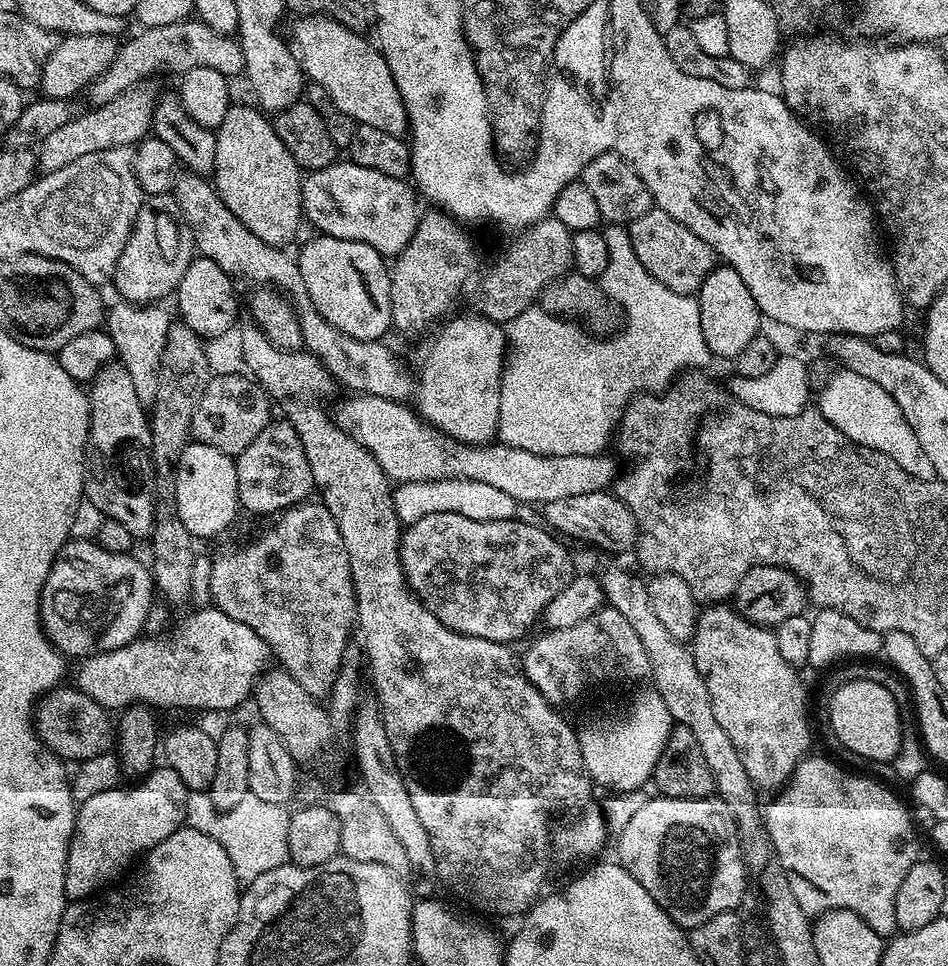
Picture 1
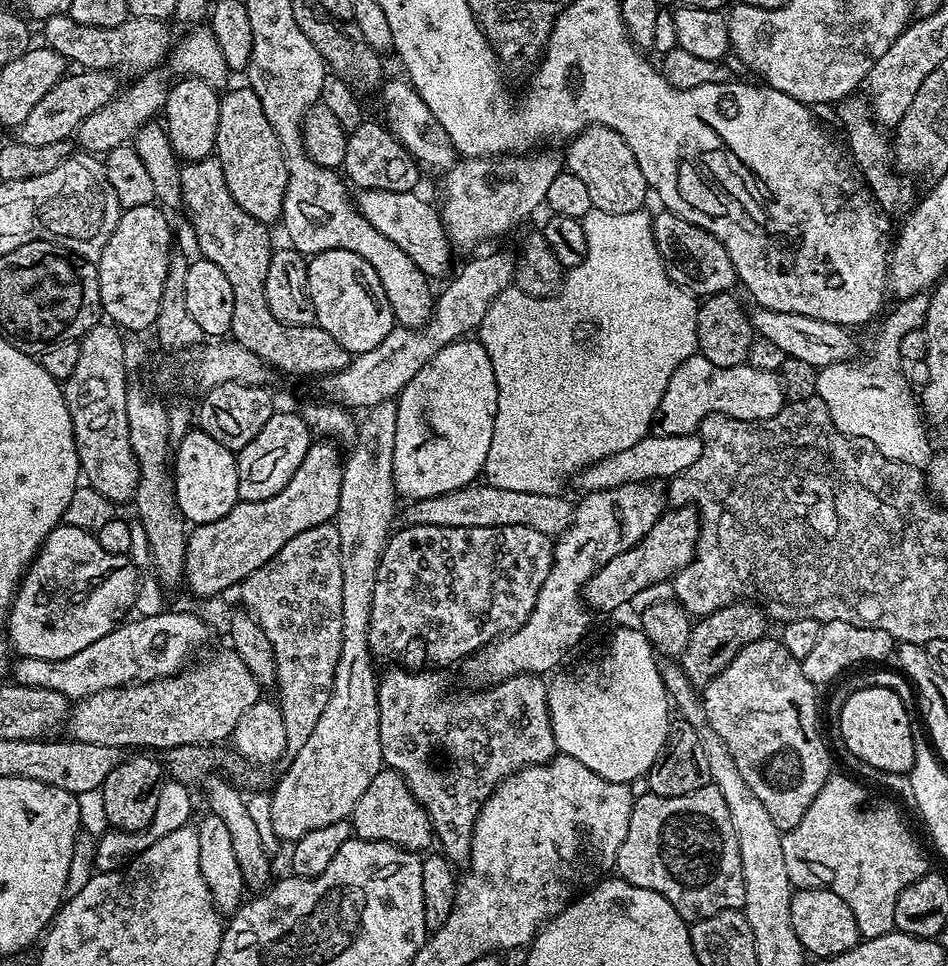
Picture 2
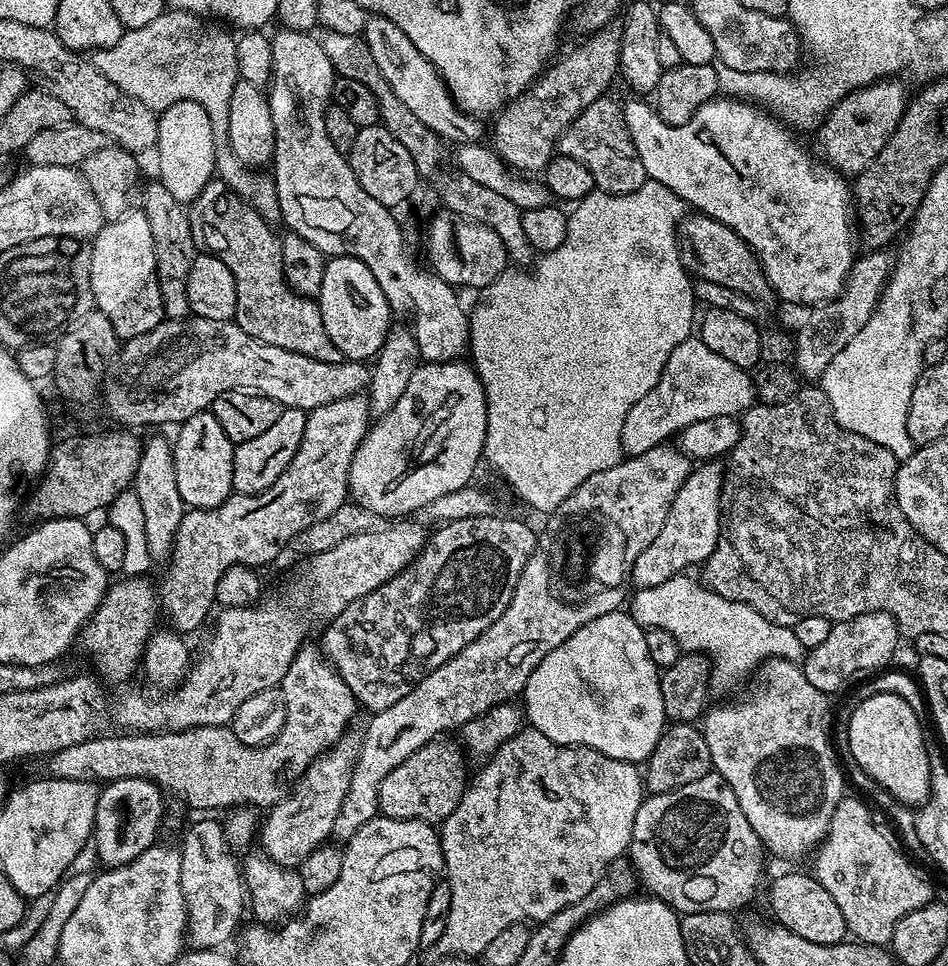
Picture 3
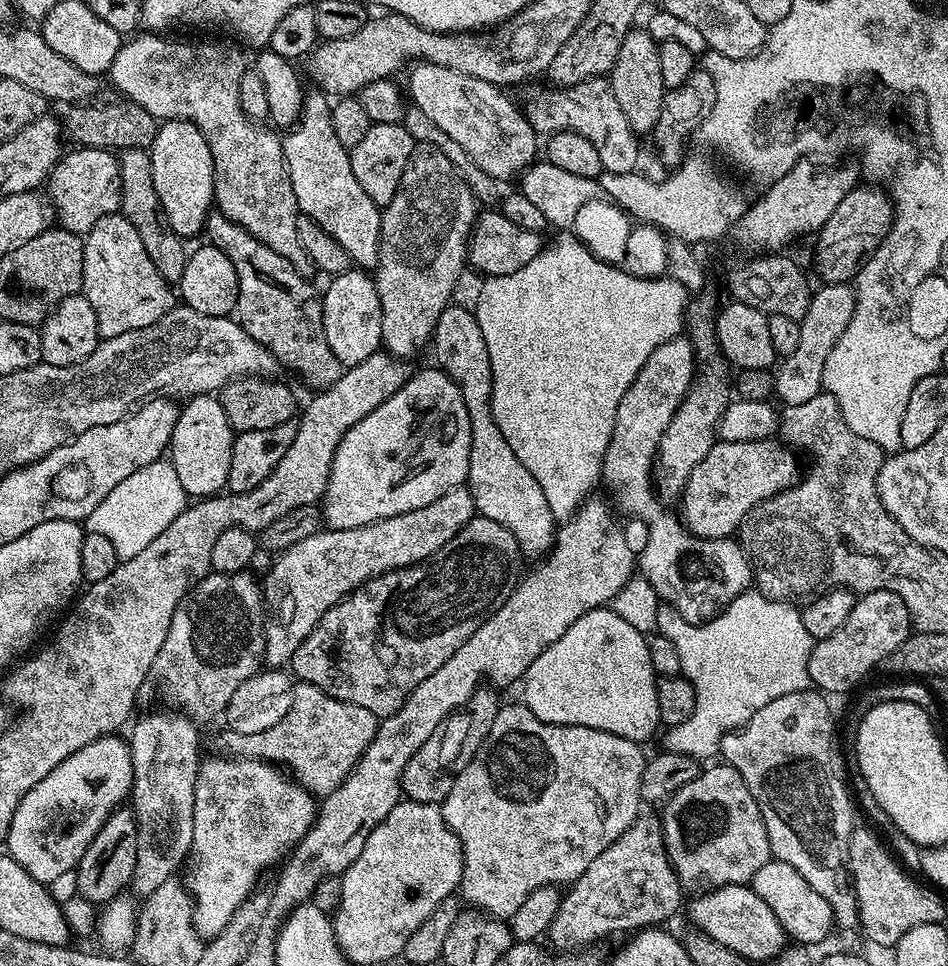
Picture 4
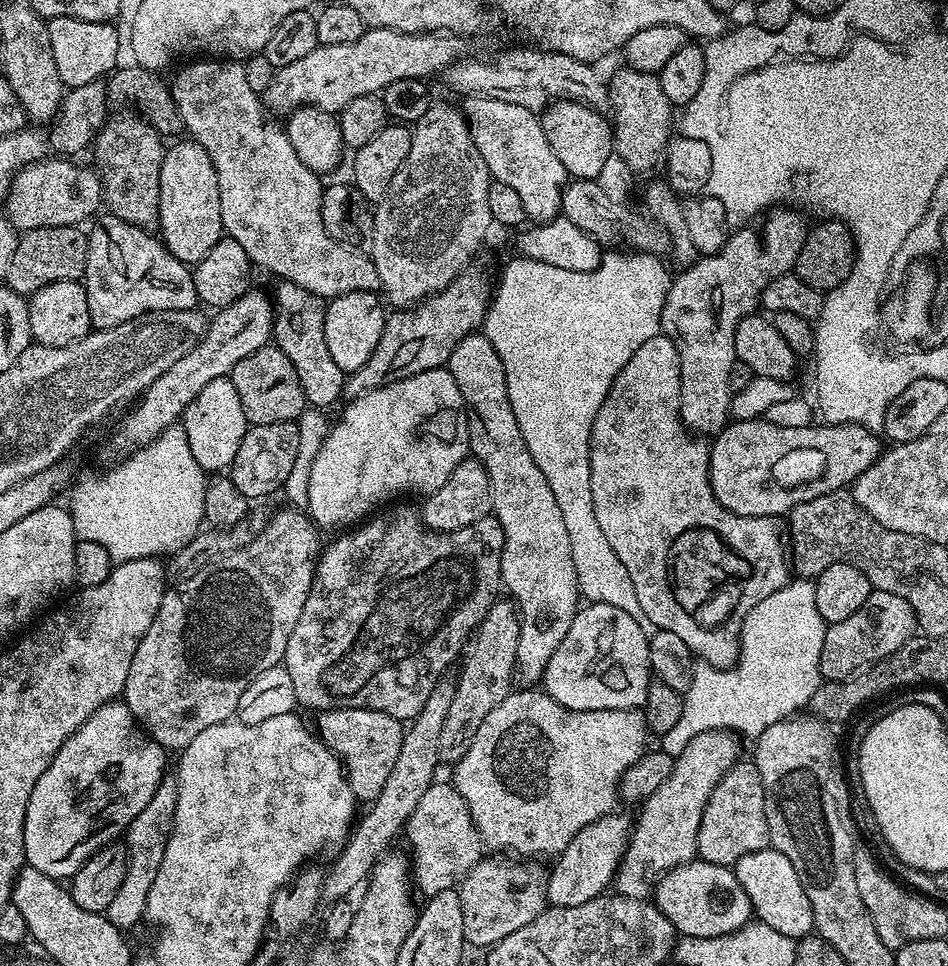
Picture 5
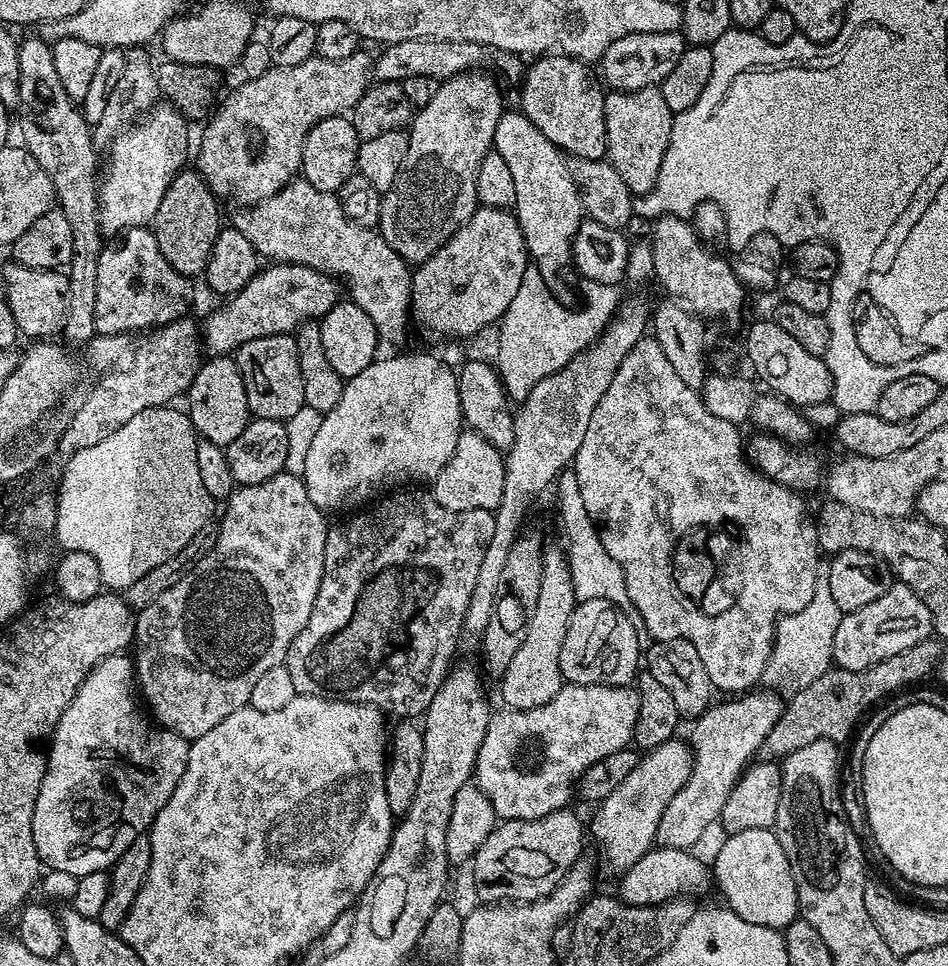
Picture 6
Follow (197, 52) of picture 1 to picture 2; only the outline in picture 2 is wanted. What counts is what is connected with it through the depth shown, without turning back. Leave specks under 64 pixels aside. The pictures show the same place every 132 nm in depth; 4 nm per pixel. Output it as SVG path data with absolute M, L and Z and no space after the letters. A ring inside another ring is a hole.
M76 70L76 73L65 75L30 110L30 118L22 122L18 129L18 139L26 146L50 146L54 142L68 140L75 133L80 123L96 110L102 109L117 96L117 77L112 72L93 72Z

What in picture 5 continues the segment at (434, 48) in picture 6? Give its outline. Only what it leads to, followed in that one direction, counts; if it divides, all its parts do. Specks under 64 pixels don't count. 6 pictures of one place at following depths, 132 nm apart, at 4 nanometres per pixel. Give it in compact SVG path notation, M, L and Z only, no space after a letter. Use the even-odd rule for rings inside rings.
M535 46L520 47L524 48L504 52L493 60L464 58L451 64L446 69L449 86L456 92L464 92L465 97L498 98L498 102L526 106L526 110L537 114L543 113L553 100L577 100L597 110L609 107L605 77L600 77L589 61L570 58L561 52L546 52Z

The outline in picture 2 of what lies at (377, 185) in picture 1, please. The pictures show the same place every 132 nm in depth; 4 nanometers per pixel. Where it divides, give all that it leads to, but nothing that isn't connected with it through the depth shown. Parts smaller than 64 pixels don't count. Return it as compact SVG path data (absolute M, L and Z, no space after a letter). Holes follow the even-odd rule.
M363 189L358 196L360 213L374 226L374 230L386 234L390 242L401 247L405 254L410 254L410 262L418 266L429 278L449 275L448 267L452 264L454 245L444 229L444 222L435 207L431 208L415 191L395 192L394 190Z

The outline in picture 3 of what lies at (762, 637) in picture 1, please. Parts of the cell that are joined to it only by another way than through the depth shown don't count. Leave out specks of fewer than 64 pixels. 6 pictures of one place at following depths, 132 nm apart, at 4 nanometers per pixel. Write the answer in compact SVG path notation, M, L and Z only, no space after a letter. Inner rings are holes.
M768 659L765 660L754 672L751 673L752 693L745 700L740 700L737 704L720 704L709 707L702 717L702 731L706 738L706 746L710 746L710 758L715 775L722 779L734 790L734 798L738 798L738 806L742 806L742 814L746 814L746 822L754 830L754 834L759 838L761 845L768 848L776 856L781 856L784 860L796 860L799 856L804 856L813 851L823 841L824 835L828 833L830 818L838 806L838 802L846 795L846 773L841 761L836 760L836 752L832 749L832 744L828 741L828 724L824 721L824 715L828 712L829 697L822 690L816 689L810 681L806 679L803 667L795 660Z

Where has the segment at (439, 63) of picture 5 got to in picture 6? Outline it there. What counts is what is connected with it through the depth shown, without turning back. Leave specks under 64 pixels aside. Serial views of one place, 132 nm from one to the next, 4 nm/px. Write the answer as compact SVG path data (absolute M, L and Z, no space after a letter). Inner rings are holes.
M361 50L341 60L327 60L313 55L312 59L298 66L273 66L258 78L240 82L225 98L224 105L222 100L203 125L205 128L204 137L200 140L200 153L194 156L195 171L207 182L213 194L221 201L232 199L236 206L251 206L269 200L289 182L297 179L306 134L310 134L312 127L322 122L322 118L351 113L356 103L364 97L364 91L369 88L374 76L374 60L366 52Z

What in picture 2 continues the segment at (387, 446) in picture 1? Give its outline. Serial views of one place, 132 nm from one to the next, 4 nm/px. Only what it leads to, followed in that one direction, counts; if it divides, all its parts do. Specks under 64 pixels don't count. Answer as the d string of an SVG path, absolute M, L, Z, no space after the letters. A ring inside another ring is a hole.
M652 432L639 439L629 449L619 454L612 454L609 458L600 459L587 467L580 469L575 475L579 491L589 493L602 489L610 489L624 484L654 482L657 480L673 479L698 462L701 457L704 443L697 433L690 435L662 435Z

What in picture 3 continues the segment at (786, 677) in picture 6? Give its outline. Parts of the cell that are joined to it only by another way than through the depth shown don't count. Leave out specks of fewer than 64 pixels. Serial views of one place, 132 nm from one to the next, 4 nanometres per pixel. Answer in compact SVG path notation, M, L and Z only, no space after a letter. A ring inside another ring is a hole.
M680 573L661 585L637 589L633 598L631 595L628 610L641 628L669 631L681 651L708 657L712 664L709 687L713 693L730 690L745 681L765 660L799 661L803 657L804 649L789 625L771 624L750 605L722 598L690 577Z

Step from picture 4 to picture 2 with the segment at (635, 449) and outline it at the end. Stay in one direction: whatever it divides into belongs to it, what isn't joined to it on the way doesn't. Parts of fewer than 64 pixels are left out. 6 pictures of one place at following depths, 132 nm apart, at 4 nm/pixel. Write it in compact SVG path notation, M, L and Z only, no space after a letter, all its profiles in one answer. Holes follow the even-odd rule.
M691 356L670 374L666 394L656 411L654 428L662 435L690 435L699 429L707 416L732 416L736 420L765 420L774 418L786 403L784 384L774 372L754 370L746 362L723 368L714 366L710 358Z

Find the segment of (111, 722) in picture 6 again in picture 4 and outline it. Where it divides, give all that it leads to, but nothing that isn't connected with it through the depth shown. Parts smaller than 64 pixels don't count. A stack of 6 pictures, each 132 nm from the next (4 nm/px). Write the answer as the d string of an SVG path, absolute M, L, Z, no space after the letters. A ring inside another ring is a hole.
M116 734L103 736L90 742L90 746L82 746L18 802L6 852L38 883L50 886L54 878L73 871L102 826L129 799L136 771L129 741L120 738Z

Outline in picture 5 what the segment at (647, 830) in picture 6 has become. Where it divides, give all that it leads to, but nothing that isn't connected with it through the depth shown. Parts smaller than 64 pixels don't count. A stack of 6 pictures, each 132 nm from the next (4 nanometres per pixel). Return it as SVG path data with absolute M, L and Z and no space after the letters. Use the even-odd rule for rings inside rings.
M620 815L603 816L598 818L598 822L584 826L555 857L553 864L556 865L547 873L548 903L551 907L582 906L582 902L590 902L609 891L620 860L624 857L628 837L632 835L633 821Z

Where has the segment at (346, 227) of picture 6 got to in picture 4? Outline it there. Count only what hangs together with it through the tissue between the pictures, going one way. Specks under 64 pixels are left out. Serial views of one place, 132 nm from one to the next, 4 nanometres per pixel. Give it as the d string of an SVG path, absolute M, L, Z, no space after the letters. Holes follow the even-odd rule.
M164 34L140 35L125 39L112 63L110 77L112 76L113 86L120 91L117 93L142 106L150 115L156 117L157 121L194 122L194 126L202 130L210 146L210 154L214 158L215 207L223 216L250 230L250 234L254 234L258 242L266 242L270 250L282 254L282 258L286 258L297 268L307 269L310 256L302 240L300 244L299 238L296 237L298 207L294 186L290 182L290 174L284 161L281 133L252 120L244 112L242 102L239 101L238 86L246 70L243 54L228 44L183 44L180 40L167 40L169 37Z

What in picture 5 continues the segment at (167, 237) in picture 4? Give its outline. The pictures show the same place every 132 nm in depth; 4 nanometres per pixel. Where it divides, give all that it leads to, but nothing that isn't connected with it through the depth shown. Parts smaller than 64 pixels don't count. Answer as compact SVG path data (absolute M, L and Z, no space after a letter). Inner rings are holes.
M139 115L120 116L117 120L109 119L100 129L95 148L94 168L100 177L103 207L122 222L155 233L160 226L160 175L166 151L165 137Z

